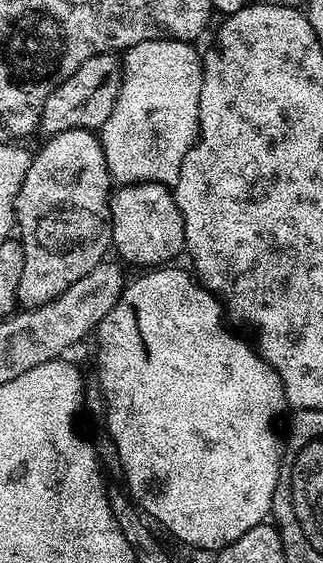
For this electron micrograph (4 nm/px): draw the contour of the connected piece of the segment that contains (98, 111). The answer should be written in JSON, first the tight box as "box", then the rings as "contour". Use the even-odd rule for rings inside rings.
{"box":[39,54,123,137],"contour":[[[115,54],[95,55],[90,57],[90,61],[82,61],[80,68],[66,81],[62,81],[62,85],[58,85],[58,89],[54,89],[54,93],[50,93],[50,97],[46,97],[46,105],[40,114],[39,134],[51,137],[75,127],[99,129],[106,121],[106,117],[110,117],[110,113],[114,109],[114,101],[118,101],[123,76],[121,60]]]}

